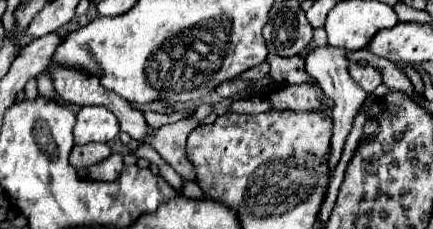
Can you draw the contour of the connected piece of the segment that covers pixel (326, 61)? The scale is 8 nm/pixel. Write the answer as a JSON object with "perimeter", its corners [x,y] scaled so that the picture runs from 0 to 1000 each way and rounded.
{"perimeter":[[[762,192],[753,201],[734,201],[725,218],[711,227],[707,245],[707,314],[734,349],[739,384],[748,393],[748,410],[771,445],[771,472],[767,472],[767,611],[762,611],[762,681],[758,681],[758,777],[767,777],[776,725],[781,725],[781,699],[790,681],[790,655],[794,655],[794,629],[799,629],[799,603],[808,585],[808,559],[818,541],[818,515],[827,498],[827,480],[836,472],[841,454],[841,428],[850,419],[804,323],[804,271],[799,271],[799,218],[794,210],[762,210]]]}

